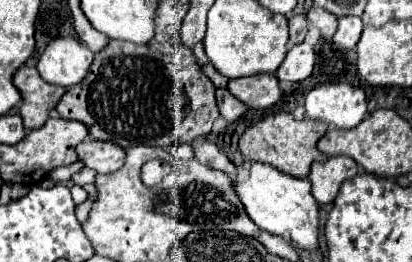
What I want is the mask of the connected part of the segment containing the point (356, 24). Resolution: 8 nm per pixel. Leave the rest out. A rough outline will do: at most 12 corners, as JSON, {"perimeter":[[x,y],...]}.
{"perimeter":[[357,16],[339,18],[333,42],[353,48],[363,32],[363,20]]}

